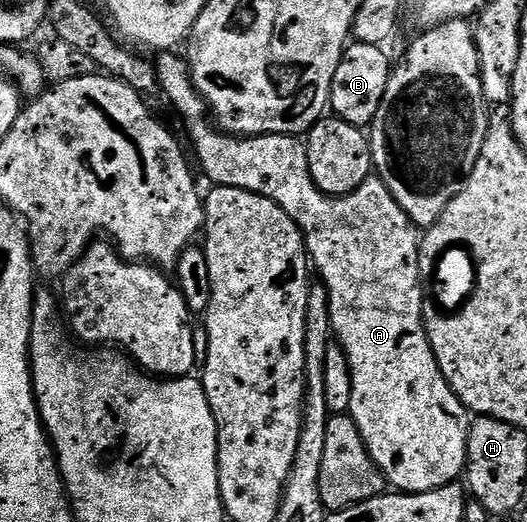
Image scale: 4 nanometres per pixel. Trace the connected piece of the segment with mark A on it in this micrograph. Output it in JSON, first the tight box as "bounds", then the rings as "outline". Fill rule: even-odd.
{"bounds":[154,52,472,494],"outline":[[[174,52],[159,53],[154,63],[161,93],[170,100],[175,110],[184,118],[186,130],[193,144],[196,145],[196,158],[204,168],[204,174],[209,178],[209,183],[218,186],[242,188],[243,190],[266,196],[278,203],[303,230],[311,265],[315,269],[316,266],[320,269],[319,281],[328,289],[329,304],[331,306],[331,333],[334,335],[336,342],[340,341],[340,346],[344,349],[345,356],[348,357],[348,374],[352,377],[352,391],[348,394],[348,408],[346,410],[356,421],[358,432],[361,433],[361,440],[367,446],[374,464],[387,479],[387,485],[406,494],[421,494],[427,490],[437,490],[440,486],[455,483],[459,479],[456,477],[459,474],[461,477],[468,465],[468,442],[472,416],[465,402],[453,392],[451,384],[444,379],[436,354],[432,351],[432,339],[428,337],[428,326],[426,321],[424,322],[424,286],[420,268],[422,238],[419,229],[406,216],[405,210],[401,208],[398,200],[392,195],[389,183],[386,180],[384,182],[382,179],[377,178],[377,176],[371,176],[351,194],[342,194],[339,197],[325,194],[319,189],[315,180],[311,178],[311,172],[308,170],[307,145],[299,137],[290,134],[257,134],[255,136],[236,137],[227,132],[221,132],[216,128],[210,130],[211,121],[207,118],[207,103],[196,91],[192,82],[189,63],[185,59],[183,61]]]}

